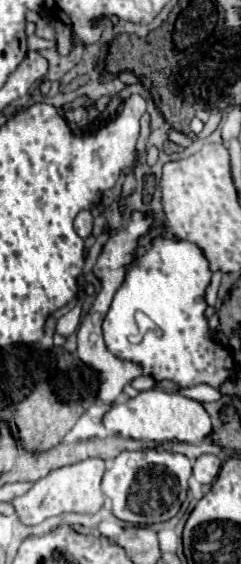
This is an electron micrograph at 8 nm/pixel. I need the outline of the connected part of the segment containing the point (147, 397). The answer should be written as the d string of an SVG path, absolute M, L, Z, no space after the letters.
M146 390L138 396L126 400L124 404L112 406L104 414L104 426L108 430L120 432L122 436L130 436L134 440L154 440L154 442L186 442L186 444L200 444L210 432L212 422L204 406L196 400L190 400L180 394L168 394L162 390Z

